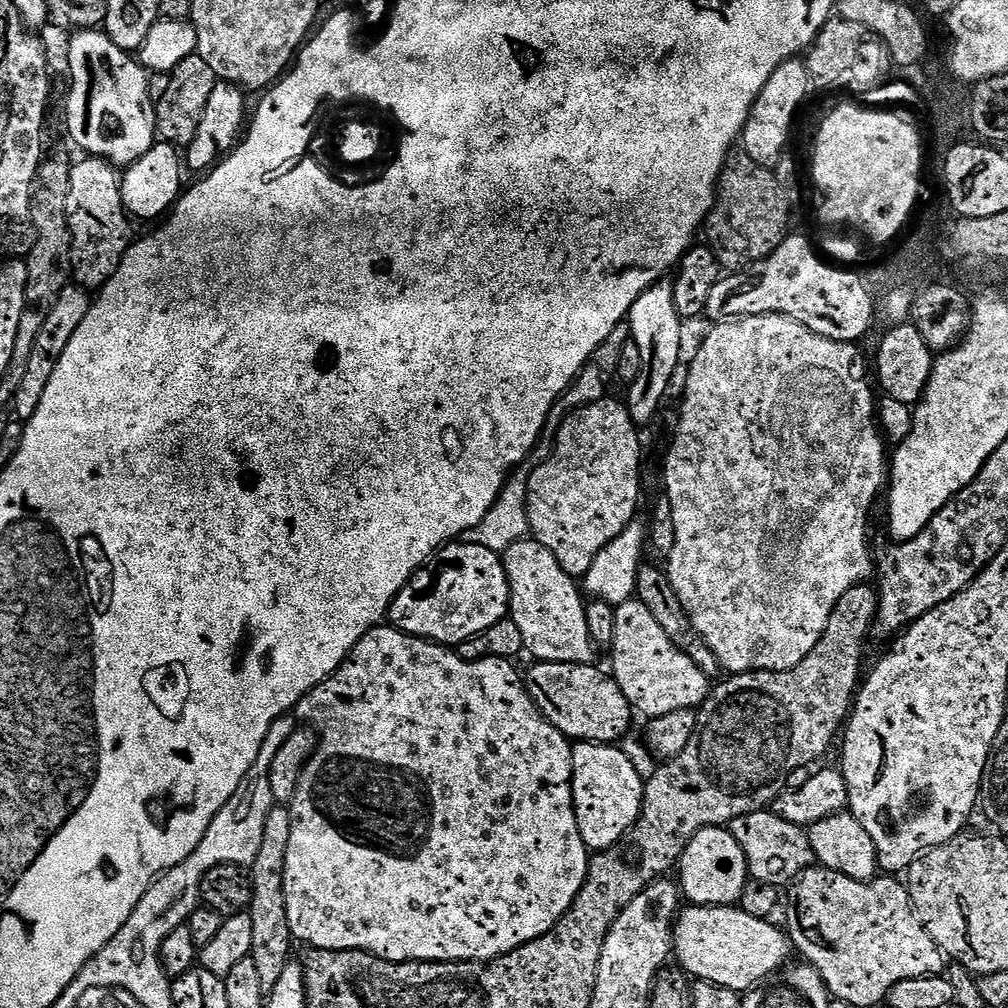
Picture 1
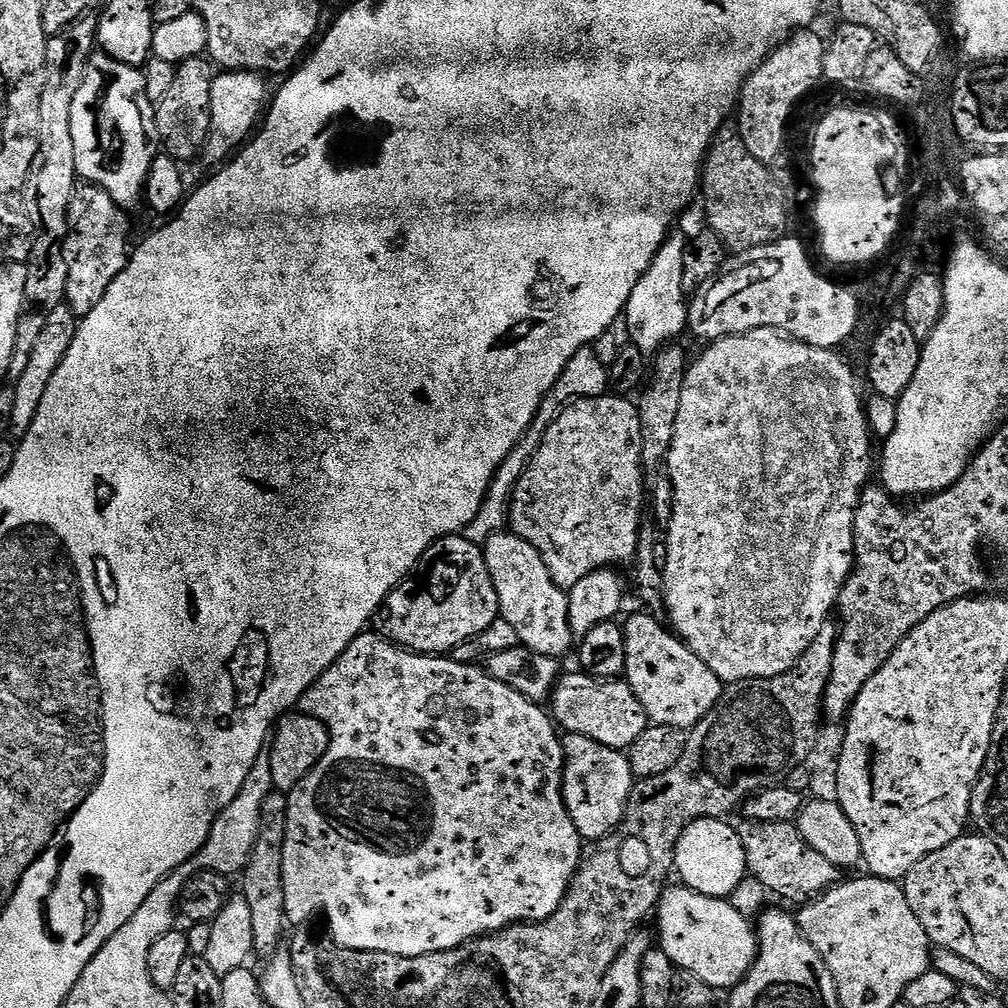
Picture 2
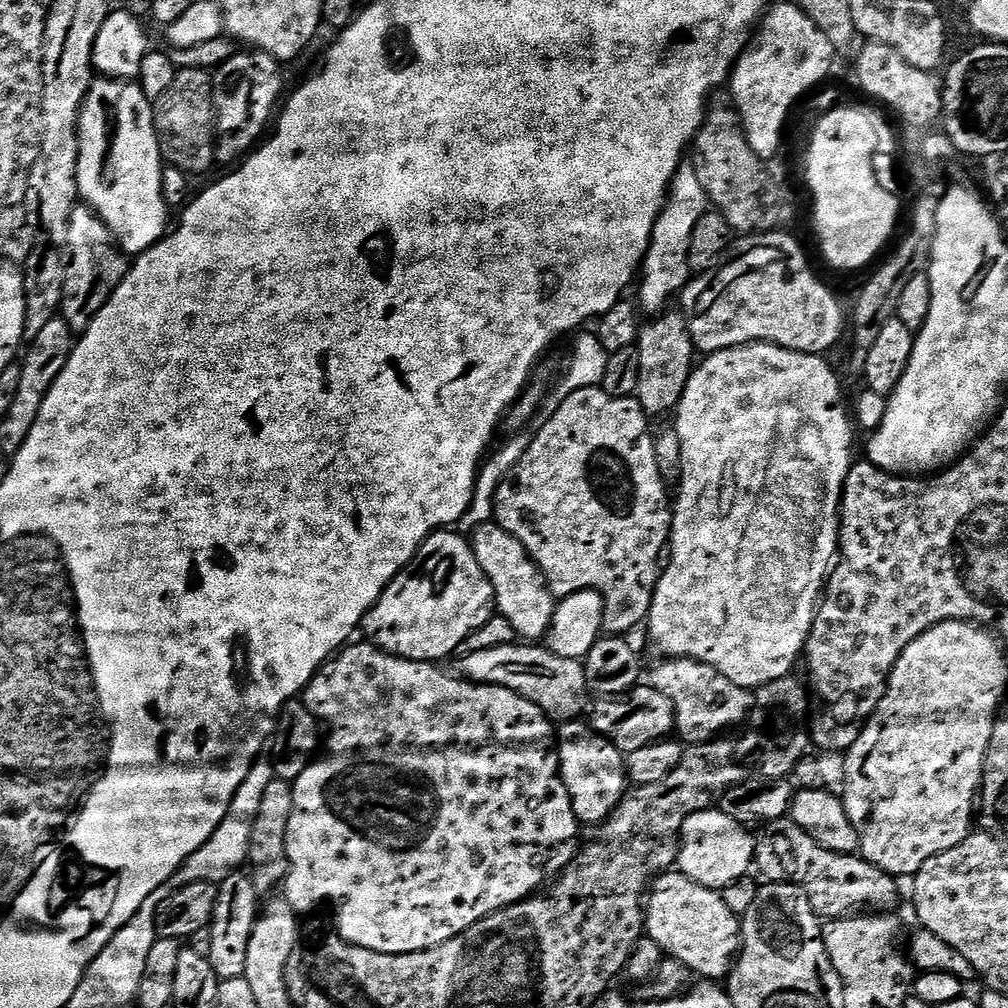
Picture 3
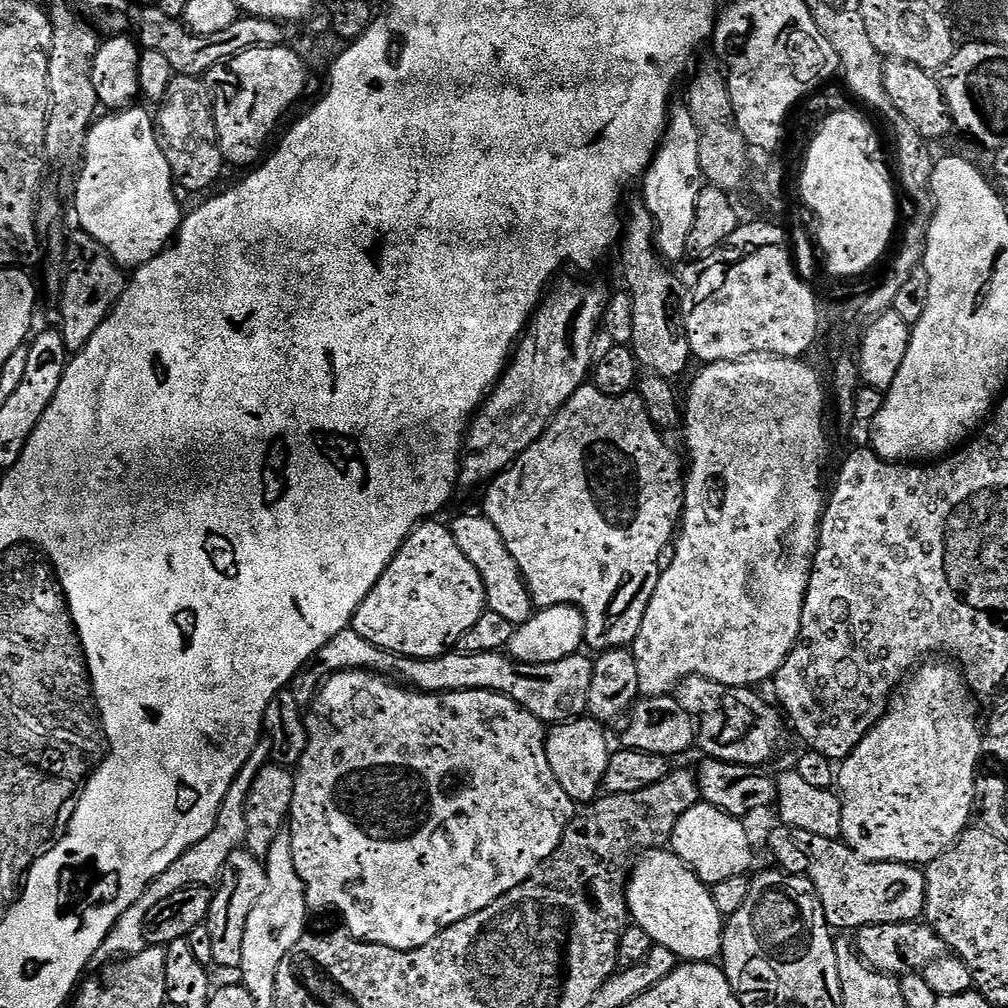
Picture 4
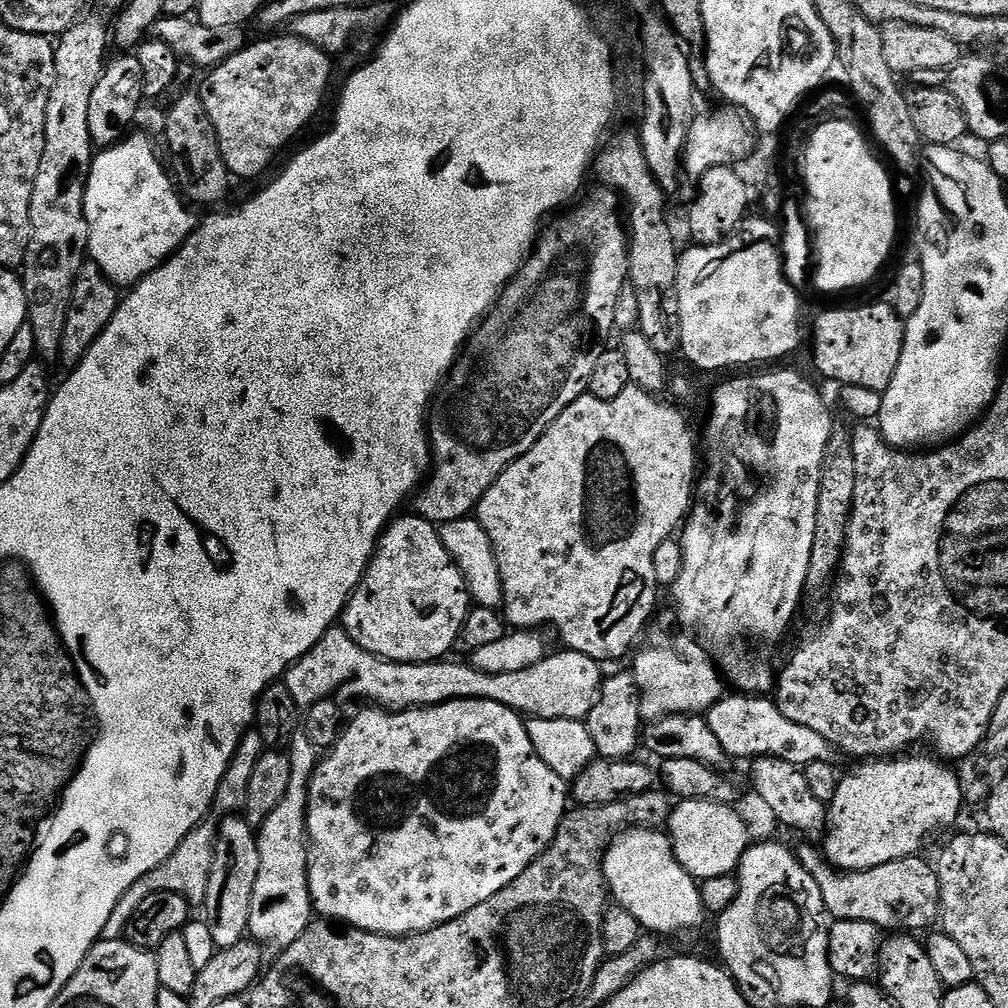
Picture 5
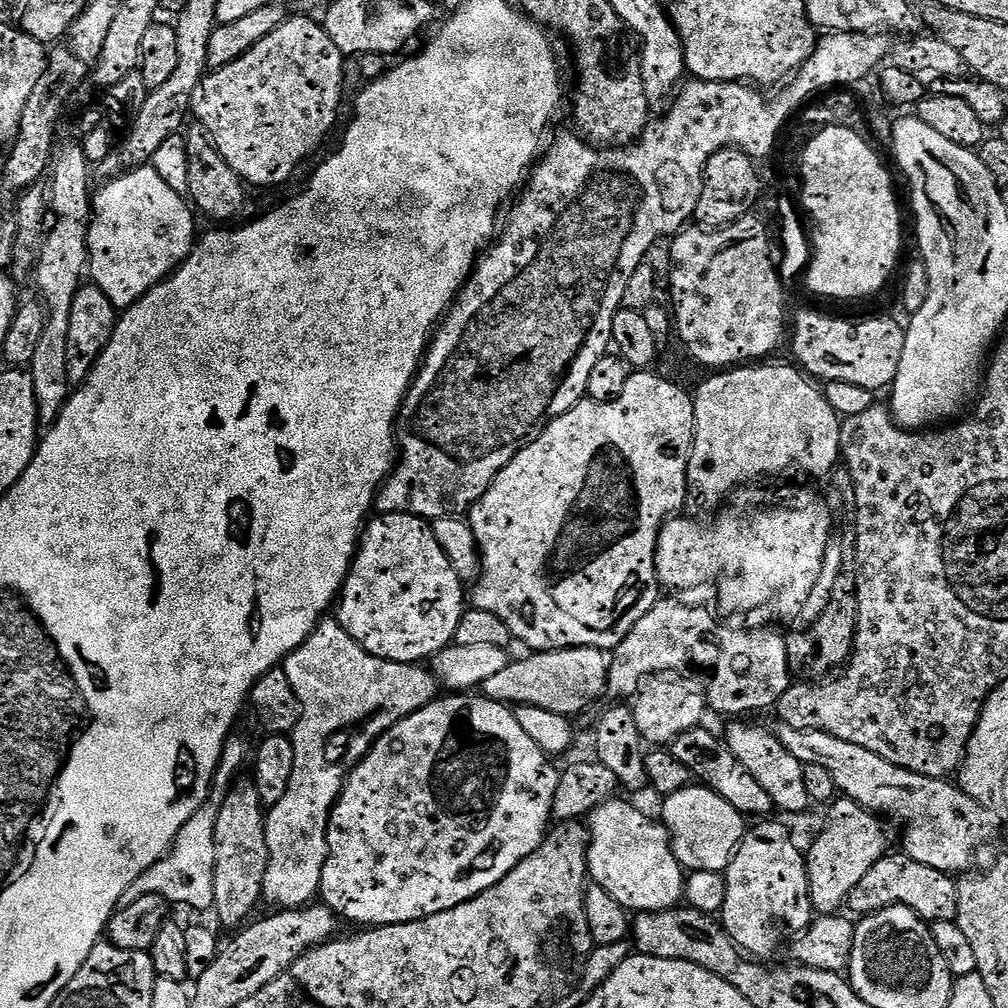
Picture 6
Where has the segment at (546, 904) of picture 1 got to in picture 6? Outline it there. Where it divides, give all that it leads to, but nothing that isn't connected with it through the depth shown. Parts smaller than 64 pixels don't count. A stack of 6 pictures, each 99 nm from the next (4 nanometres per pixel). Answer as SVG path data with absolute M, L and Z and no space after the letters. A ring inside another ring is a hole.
M448 694L427 704L422 710L410 714L402 722L398 722L386 734L376 739L364 759L348 779L340 792L336 805L328 819L328 857L320 879L319 899L325 908L335 912L337 917L353 920L356 926L379 926L382 924L405 924L420 920L430 914L442 914L442 910L450 910L467 900L473 900L478 894L490 890L518 862L522 862L544 841L550 831L552 820L552 803L558 790L560 772L555 768L547 752L542 751L532 739L518 726L515 711L509 705L489 700L483 694Z

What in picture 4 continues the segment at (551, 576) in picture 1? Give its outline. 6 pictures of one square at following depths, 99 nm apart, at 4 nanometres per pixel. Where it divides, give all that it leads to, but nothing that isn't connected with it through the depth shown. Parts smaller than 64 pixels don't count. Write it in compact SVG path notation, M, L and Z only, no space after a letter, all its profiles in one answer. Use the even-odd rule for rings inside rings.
M468 512L456 521L451 521L450 527L454 542L458 542L458 550L462 550L466 558L470 558L474 570L478 570L482 578L482 586L486 590L487 611L498 614L517 626L526 623L534 611L532 596L522 578L522 570L518 570L518 562L514 562L510 550L506 550L506 542L502 542L502 534L498 534L494 522L490 522L490 518L483 514L475 516Z

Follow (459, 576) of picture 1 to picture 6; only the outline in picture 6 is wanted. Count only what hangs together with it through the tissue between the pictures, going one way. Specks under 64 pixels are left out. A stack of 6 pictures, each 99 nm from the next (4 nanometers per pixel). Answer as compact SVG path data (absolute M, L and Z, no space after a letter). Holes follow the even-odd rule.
M386 512L376 519L380 520L369 519L363 529L356 556L340 587L334 619L354 642L358 642L358 646L378 658L403 664L431 661L455 641L458 622L466 611L465 581L454 574L454 566L450 566L450 558L442 554L442 546L438 546L438 538L434 538L429 521L421 516L411 516L409 512Z

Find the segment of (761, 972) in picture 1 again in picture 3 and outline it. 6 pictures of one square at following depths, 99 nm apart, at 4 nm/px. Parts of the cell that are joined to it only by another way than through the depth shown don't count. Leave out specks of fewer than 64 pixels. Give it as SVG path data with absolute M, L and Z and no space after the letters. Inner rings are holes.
M669 870L653 879L646 897L646 932L671 959L682 962L697 977L720 982L732 970L741 949L741 917L726 906L717 889L707 888L679 870Z

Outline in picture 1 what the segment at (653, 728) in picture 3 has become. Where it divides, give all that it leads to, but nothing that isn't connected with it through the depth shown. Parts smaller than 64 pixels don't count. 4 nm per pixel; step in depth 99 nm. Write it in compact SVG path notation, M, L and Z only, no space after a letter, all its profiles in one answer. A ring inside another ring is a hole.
M533 663L533 668L526 672L526 687L530 698L538 706L540 714L548 719L563 736L572 742L615 745L628 732L632 724L634 709L631 702L622 694L618 682L607 671L590 664L550 664Z

